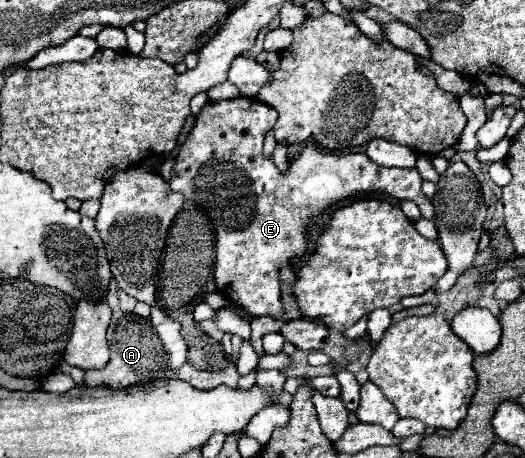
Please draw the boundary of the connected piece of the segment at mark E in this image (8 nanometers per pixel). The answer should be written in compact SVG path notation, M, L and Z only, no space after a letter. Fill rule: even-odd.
M238 96L232 100L208 102L196 116L196 124L176 156L176 166L170 176L170 186L176 192L184 192L186 200L192 200L200 208L204 208L216 228L218 260L216 260L214 276L216 276L218 292L252 316L280 318L282 302L280 302L278 270L282 268L282 264L306 252L306 226L310 218L320 216L324 210L332 208L344 198L350 198L354 194L366 194L366 192L368 194L384 192L396 200L412 200L418 204L420 212L426 218L434 218L434 208L420 188L422 178L416 168L412 170L384 168L372 162L366 154L336 156L318 150L314 144L306 144L300 156L296 158L296 162L290 162L290 170L286 174L278 172L274 162L262 156L266 134L274 124L276 124L276 110L260 102L258 98Z

